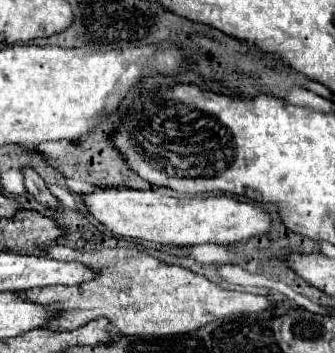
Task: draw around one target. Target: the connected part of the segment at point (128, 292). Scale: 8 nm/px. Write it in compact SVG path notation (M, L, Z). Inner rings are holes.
M51 245L45 253L49 259L59 261L79 261L85 267L99 271L99 277L93 281L85 281L79 285L61 285L61 287L37 287L29 291L21 291L23 299L31 299L39 305L55 305L57 315L51 323L43 327L51 331L69 331L77 329L91 319L105 317L109 321L111 333L121 335L177 335L195 331L209 321L231 317L231 315L247 315L261 313L271 307L271 301L261 295L229 291L213 285L201 275L191 273L189 269L177 265L165 265L147 253L137 249L101 249L101 251L77 251L63 245Z

